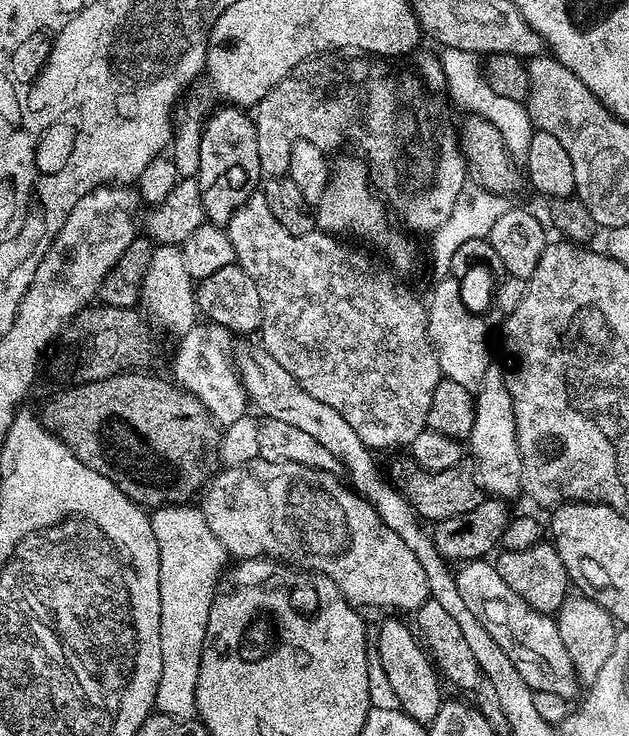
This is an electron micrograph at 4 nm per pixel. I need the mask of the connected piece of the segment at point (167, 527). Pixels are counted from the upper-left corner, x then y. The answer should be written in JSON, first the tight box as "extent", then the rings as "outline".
{"extent":[151,504,226,720],"outline":[[[165,504],[151,513],[154,538],[158,538],[158,594],[162,602],[160,633],[162,634],[162,678],[158,678],[155,711],[170,714],[170,718],[190,720],[196,716],[196,691],[202,662],[202,646],[206,638],[206,622],[210,618],[210,606],[214,602],[220,577],[226,571],[226,553],[222,542],[214,538],[214,530],[206,522],[199,507],[188,504]]]}

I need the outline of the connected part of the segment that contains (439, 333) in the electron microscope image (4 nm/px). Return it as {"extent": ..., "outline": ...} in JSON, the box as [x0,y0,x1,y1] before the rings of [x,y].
{"extent":[427,274,493,388],"outline":[[[449,274],[435,281],[432,297],[427,297],[428,340],[436,352],[440,375],[443,379],[462,382],[472,388],[479,385],[493,367],[492,348],[488,345],[488,324],[483,315],[476,315],[462,304],[459,279]]]}

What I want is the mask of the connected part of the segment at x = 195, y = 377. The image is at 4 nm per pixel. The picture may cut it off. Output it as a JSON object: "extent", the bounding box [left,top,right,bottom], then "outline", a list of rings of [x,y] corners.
{"extent":[172,322,249,426],"outline":[[[197,322],[184,336],[179,337],[176,357],[172,360],[172,372],[175,383],[185,388],[221,426],[238,422],[249,411],[248,392],[240,380],[240,373],[234,367],[233,333],[211,322]]]}

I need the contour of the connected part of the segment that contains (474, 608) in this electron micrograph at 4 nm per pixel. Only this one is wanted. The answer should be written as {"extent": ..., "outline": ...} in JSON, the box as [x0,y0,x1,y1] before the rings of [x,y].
{"extent":[455,558,578,698],"outline":[[[484,558],[469,560],[455,569],[458,594],[462,594],[472,613],[478,614],[478,622],[490,630],[490,638],[506,650],[506,658],[514,662],[518,674],[526,678],[533,690],[572,698],[578,687],[576,671],[570,662],[570,654],[566,654],[566,648],[562,646],[555,619],[547,612],[535,612],[530,608],[521,596],[506,586],[503,571],[488,562]]]}

